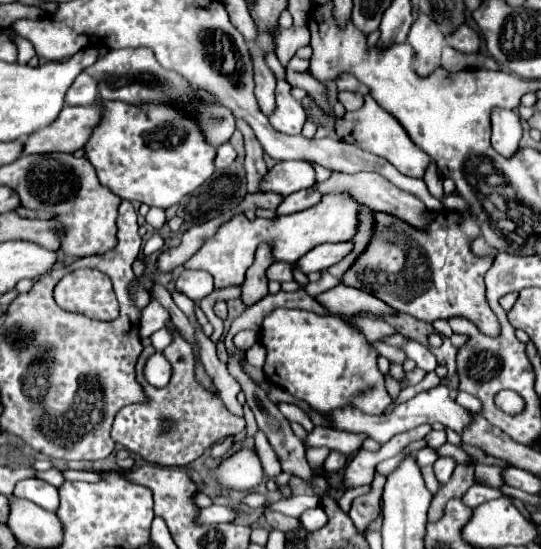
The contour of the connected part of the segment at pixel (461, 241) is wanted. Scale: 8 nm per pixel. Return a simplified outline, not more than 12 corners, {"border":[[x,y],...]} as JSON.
{"border":[[378,214],[342,284],[424,322],[500,324],[468,214]]}

